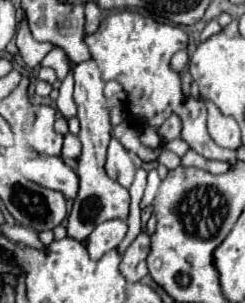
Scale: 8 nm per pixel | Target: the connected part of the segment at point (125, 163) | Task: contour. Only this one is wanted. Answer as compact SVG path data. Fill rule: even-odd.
M112 137L110 145L108 145L108 153L106 153L106 175L114 181L118 181L120 185L124 187L130 187L132 181L134 181L134 173L136 173L136 167L128 155L128 151L124 149L124 145Z

